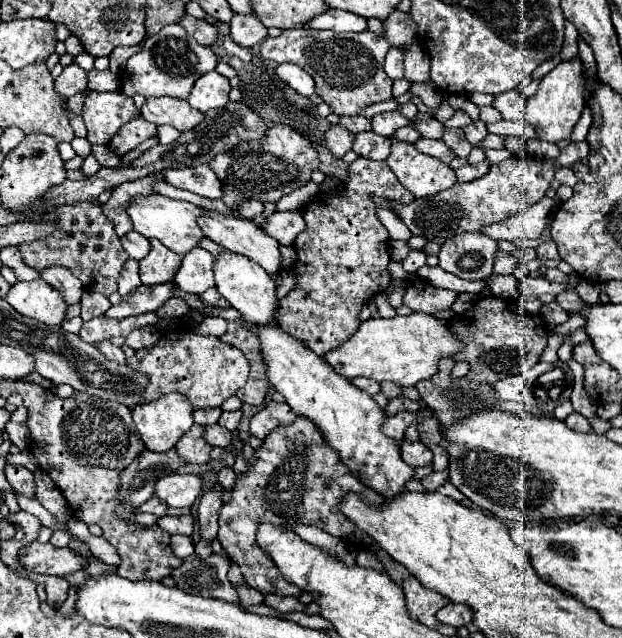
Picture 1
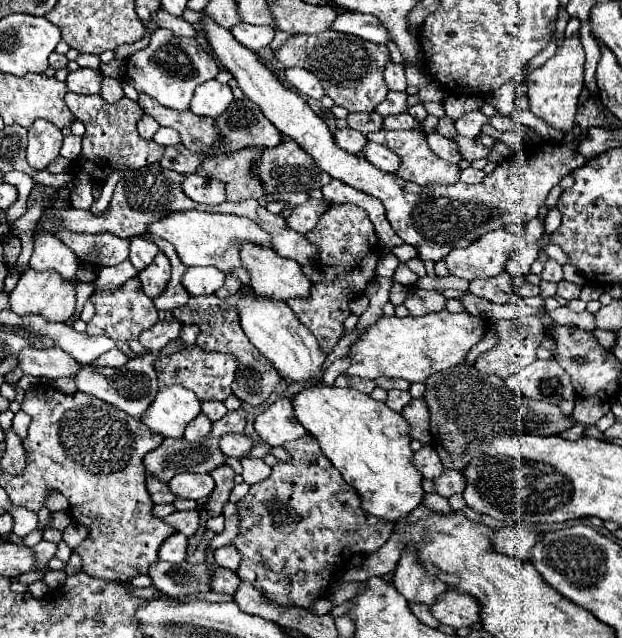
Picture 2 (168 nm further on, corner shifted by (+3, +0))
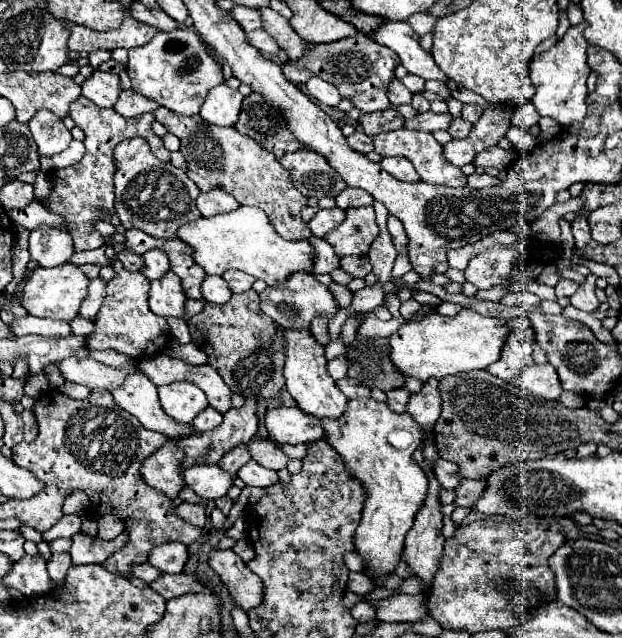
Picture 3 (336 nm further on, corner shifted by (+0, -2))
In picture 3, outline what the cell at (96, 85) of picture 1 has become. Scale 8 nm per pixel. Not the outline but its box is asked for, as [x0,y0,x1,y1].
[114,90,160,118]

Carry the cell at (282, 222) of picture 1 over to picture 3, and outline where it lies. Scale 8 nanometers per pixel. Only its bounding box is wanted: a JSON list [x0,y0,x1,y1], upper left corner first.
[310,208,346,236]

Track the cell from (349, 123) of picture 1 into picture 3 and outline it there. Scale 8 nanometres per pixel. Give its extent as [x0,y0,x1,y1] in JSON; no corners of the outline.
[360,108,404,136]

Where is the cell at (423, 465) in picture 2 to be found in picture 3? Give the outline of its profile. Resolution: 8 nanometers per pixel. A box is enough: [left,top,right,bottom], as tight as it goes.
[434,460,462,490]

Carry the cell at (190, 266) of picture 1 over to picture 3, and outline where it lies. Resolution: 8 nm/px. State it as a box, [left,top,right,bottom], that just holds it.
[202,276,232,304]

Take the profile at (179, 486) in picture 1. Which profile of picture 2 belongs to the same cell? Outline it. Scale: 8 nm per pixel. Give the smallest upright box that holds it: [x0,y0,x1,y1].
[167,474,213,500]

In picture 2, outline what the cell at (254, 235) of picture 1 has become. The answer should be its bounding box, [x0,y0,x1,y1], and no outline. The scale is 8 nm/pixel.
[241,244,311,302]

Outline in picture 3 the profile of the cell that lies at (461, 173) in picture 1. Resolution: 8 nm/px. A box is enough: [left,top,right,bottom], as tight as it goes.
[468,174,500,190]

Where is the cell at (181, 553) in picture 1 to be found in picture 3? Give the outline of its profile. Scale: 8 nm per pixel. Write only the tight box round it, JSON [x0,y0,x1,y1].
[148,542,188,574]

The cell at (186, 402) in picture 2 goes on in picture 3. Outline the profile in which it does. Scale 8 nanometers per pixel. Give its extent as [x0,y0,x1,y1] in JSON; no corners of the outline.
[158,382,208,424]

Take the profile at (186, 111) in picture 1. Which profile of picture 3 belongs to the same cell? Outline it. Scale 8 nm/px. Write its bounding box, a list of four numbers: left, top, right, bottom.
[154,108,314,240]

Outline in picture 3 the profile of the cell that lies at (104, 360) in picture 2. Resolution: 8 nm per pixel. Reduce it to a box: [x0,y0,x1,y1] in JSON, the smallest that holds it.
[58,382,90,400]

